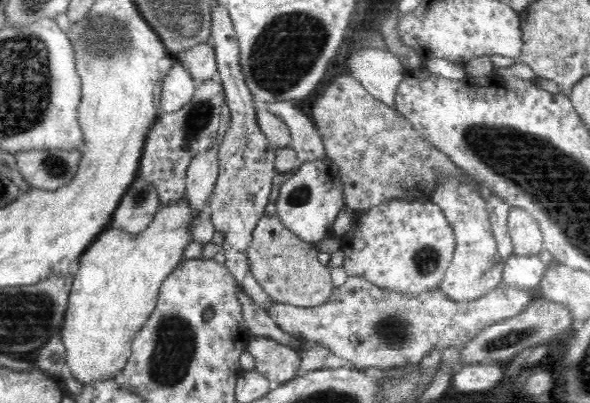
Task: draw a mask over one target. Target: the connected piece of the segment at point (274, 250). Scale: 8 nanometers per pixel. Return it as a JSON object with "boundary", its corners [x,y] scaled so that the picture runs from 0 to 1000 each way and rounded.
{"boundary":[[[447,533],[431,568],[429,598],[417,633],[422,640],[424,677],[468,754],[475,749],[525,764],[551,752],[568,712],[559,665],[539,648],[539,625],[532,603],[512,596],[485,566],[471,533]]]}

